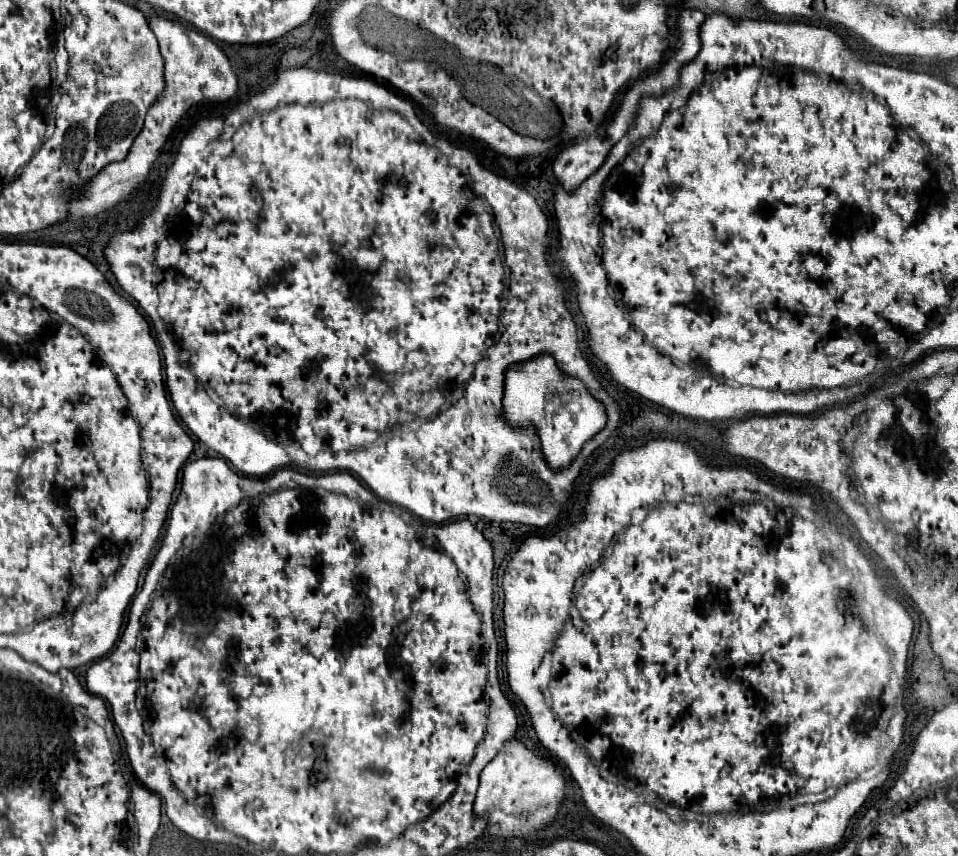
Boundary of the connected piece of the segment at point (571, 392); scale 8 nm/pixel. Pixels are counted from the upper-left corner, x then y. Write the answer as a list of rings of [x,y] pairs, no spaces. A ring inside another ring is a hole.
[[[550,354],[524,360],[506,370],[502,416],[512,428],[536,428],[544,460],[552,470],[568,468],[582,452],[580,448],[604,430],[608,420],[604,404],[590,394],[580,378],[564,374]]]

